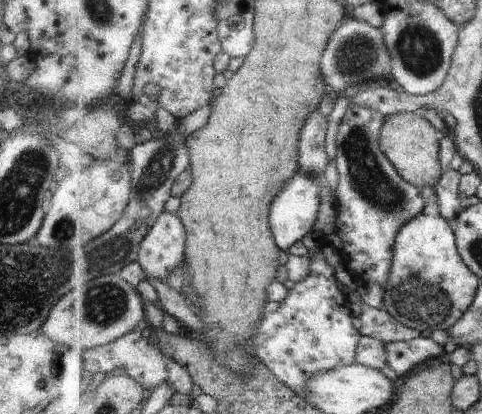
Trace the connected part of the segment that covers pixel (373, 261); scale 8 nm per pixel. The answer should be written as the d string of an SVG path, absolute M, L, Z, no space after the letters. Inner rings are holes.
M349 106L343 120L341 120L336 138L338 149L335 163L340 178L335 193L340 208L337 234L344 245L343 264L354 273L359 286L371 282L377 283L383 288L388 284L393 267L394 245L397 236L411 220L417 219L423 212L429 210L420 190L400 176L396 166L389 161L389 158L381 149L380 137L386 118L381 112L361 106Z

